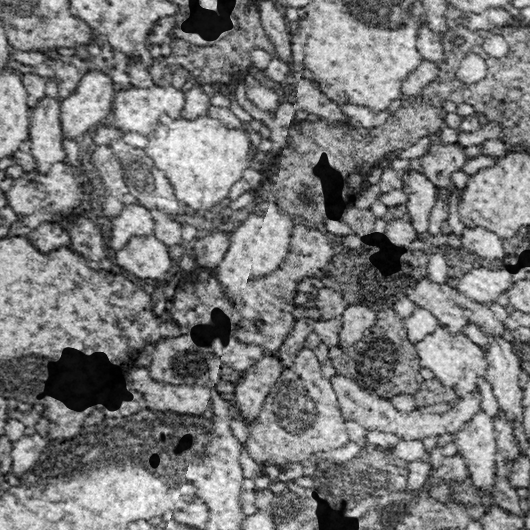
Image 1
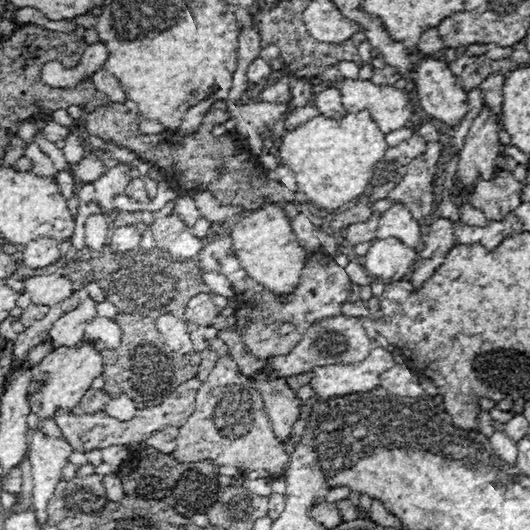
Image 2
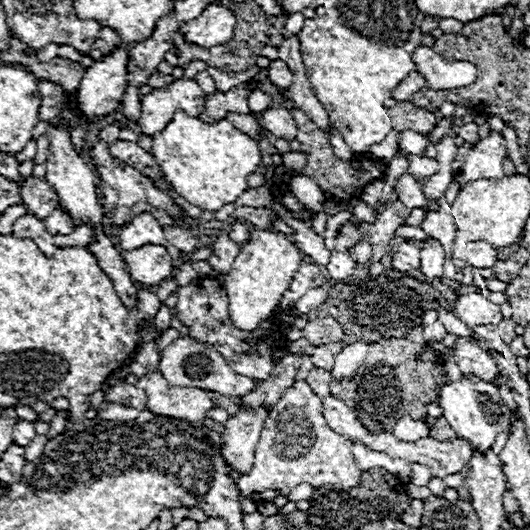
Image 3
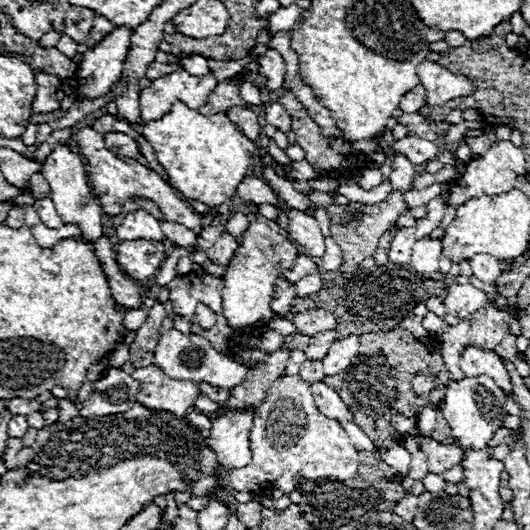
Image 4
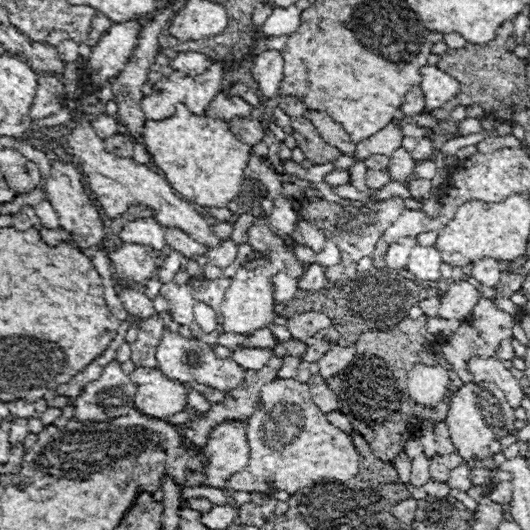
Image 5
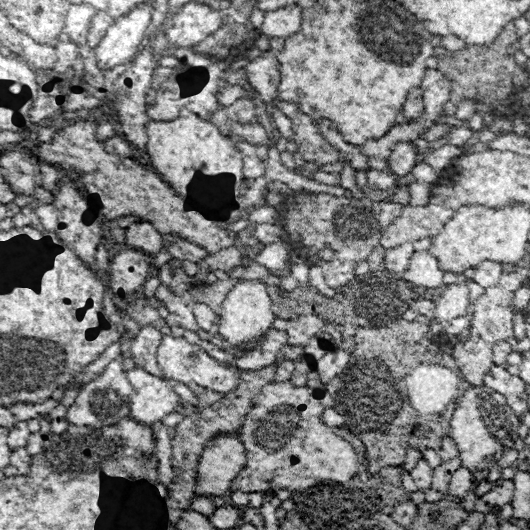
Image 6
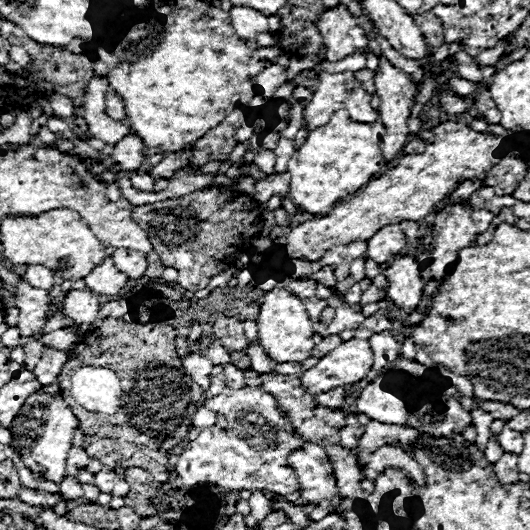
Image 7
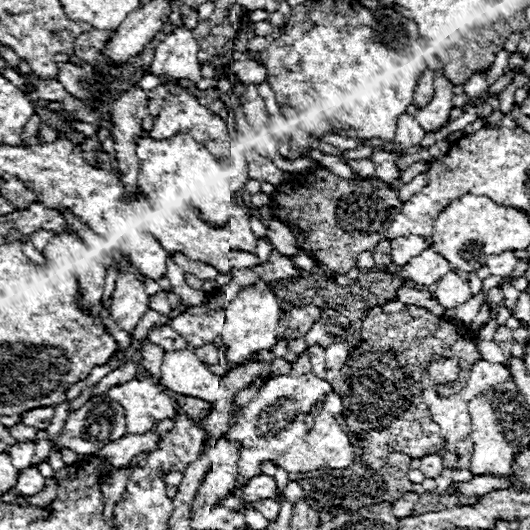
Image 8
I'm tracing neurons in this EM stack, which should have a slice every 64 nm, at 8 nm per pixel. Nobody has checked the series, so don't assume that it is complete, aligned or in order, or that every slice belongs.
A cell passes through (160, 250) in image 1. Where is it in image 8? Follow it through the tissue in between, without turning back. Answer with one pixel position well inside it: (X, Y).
(130, 302)

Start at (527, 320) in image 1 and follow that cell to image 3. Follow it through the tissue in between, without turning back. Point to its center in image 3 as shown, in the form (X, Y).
(506, 330)

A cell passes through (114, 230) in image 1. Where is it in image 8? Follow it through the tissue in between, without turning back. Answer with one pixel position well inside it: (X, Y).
(151, 259)

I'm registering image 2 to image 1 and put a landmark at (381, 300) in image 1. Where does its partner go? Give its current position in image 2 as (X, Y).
(147, 305)

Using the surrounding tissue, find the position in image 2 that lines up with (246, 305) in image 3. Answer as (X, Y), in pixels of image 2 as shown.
(283, 285)

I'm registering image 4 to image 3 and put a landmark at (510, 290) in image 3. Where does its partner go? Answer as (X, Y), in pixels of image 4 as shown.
(515, 301)

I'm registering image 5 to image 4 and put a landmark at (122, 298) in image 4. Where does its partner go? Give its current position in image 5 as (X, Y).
(122, 298)

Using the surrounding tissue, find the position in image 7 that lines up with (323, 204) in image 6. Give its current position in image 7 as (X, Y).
(206, 204)

